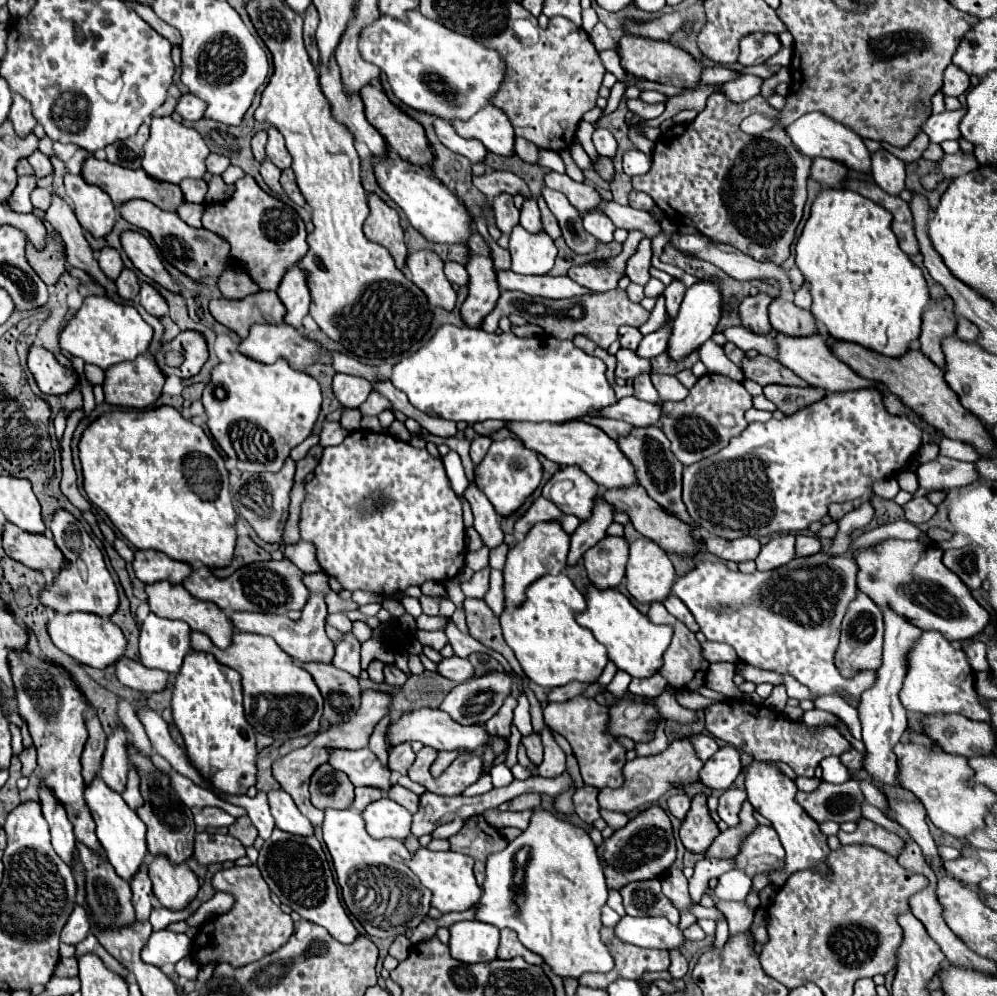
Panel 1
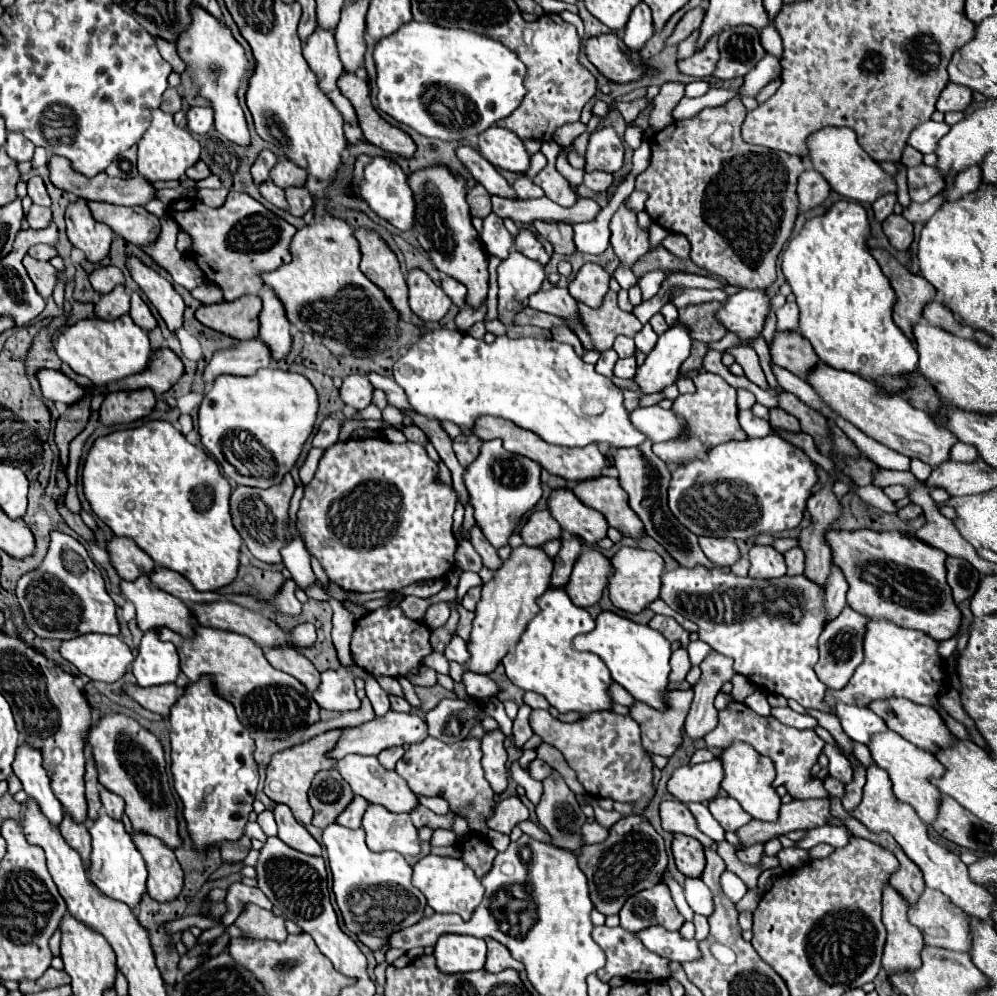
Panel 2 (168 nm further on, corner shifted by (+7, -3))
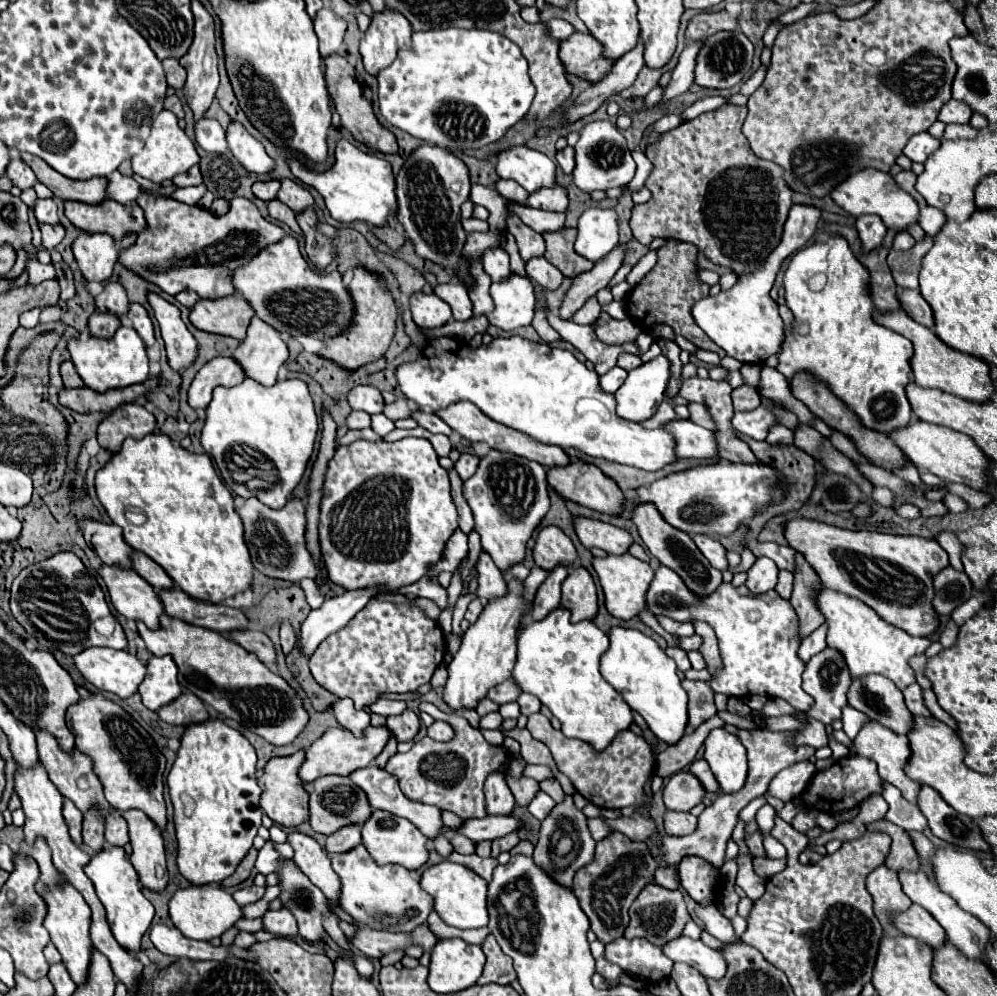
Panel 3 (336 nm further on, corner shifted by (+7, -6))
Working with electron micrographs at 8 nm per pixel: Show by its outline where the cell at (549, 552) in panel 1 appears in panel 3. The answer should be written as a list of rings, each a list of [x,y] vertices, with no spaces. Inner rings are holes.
[[[510,579],[506,583],[506,595],[494,597],[486,603],[482,615],[476,623],[468,627],[462,639],[460,651],[448,665],[448,681],[444,687],[444,701],[452,709],[476,707],[476,703],[486,697],[488,689],[510,679],[510,669],[516,661],[516,641],[518,627],[526,615],[530,615],[532,603],[524,597],[524,583],[520,579]]]

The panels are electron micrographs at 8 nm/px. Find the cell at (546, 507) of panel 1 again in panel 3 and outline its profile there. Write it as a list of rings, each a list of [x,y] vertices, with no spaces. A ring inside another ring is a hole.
[[[548,525],[538,531],[532,557],[538,567],[544,567],[546,571],[550,571],[558,563],[572,565],[576,559],[576,549],[572,541],[558,527]]]

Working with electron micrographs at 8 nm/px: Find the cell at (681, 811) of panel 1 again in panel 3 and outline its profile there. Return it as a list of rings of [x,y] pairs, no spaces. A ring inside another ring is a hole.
[[[666,811],[664,813],[664,831],[666,835],[690,835],[696,829],[696,817],[692,813]]]

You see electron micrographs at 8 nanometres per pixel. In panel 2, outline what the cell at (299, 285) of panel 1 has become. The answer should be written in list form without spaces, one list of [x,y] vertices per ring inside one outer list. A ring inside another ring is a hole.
[[[264,286],[258,292],[258,296],[262,298],[262,314],[258,314],[260,328],[256,338],[266,342],[266,346],[270,346],[272,352],[270,356],[274,358],[274,362],[278,362],[290,354],[290,346],[292,346],[290,322],[286,320],[282,302],[278,302],[276,294],[270,288]]]

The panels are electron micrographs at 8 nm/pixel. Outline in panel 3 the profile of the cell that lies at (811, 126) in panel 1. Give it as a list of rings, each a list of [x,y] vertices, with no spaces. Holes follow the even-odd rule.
[[[860,169],[854,175],[846,177],[842,181],[842,185],[836,185],[830,191],[830,197],[850,215],[864,215],[864,213],[874,213],[880,215],[882,221],[886,223],[888,229],[896,229],[896,231],[904,231],[910,223],[918,221],[918,203],[898,187],[898,183],[892,179],[892,175],[878,171],[878,169]]]

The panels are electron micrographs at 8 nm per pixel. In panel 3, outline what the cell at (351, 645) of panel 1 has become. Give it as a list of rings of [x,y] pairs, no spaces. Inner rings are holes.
[[[348,697],[336,699],[332,703],[332,713],[334,713],[336,721],[342,727],[354,731],[354,735],[362,735],[362,731],[370,725],[370,713],[364,709],[356,709]]]

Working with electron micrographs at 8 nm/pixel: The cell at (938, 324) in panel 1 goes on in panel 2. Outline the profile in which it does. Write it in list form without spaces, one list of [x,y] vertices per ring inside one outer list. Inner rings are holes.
[[[872,248],[870,250],[876,262],[880,264],[882,272],[890,280],[890,286],[896,292],[896,302],[894,302],[894,322],[900,326],[900,330],[914,340],[912,336],[912,326],[922,318],[924,306],[936,296],[934,288],[922,278],[910,274],[890,252],[882,248]]]

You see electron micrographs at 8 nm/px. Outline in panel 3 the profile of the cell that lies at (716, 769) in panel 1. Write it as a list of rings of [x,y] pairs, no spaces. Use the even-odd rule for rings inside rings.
[[[678,771],[664,787],[664,803],[672,811],[690,811],[706,797],[702,781],[690,771]]]

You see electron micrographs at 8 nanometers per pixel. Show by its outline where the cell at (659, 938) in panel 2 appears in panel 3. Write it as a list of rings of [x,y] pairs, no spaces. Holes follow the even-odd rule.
[[[682,935],[662,945],[662,951],[672,961],[682,961],[698,969],[704,977],[720,979],[726,973],[726,961],[722,959],[722,955],[716,949],[706,947],[702,941],[694,941]]]

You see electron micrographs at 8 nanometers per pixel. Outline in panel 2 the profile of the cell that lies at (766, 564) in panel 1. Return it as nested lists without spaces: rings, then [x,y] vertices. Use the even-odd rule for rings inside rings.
[[[752,546],[750,548],[750,578],[778,578],[786,574],[784,556],[776,552],[772,546]]]

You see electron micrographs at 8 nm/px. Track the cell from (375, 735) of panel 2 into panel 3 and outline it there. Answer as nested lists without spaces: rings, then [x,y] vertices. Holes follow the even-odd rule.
[[[370,725],[362,737],[356,737],[352,731],[344,727],[330,727],[318,741],[314,741],[306,749],[306,761],[300,767],[300,777],[306,785],[310,785],[316,777],[322,777],[322,775],[348,775],[354,769],[368,767],[378,757],[378,753],[382,753],[390,737],[394,737],[394,733],[386,725],[384,727]]]

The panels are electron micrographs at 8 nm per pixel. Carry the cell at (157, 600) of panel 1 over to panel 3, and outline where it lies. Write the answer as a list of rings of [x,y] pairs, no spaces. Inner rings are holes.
[[[102,565],[98,573],[102,575],[110,591],[112,605],[116,607],[118,613],[122,613],[126,619],[142,621],[150,629],[160,629],[160,617],[166,611],[158,593],[150,583],[138,577],[134,569]]]

